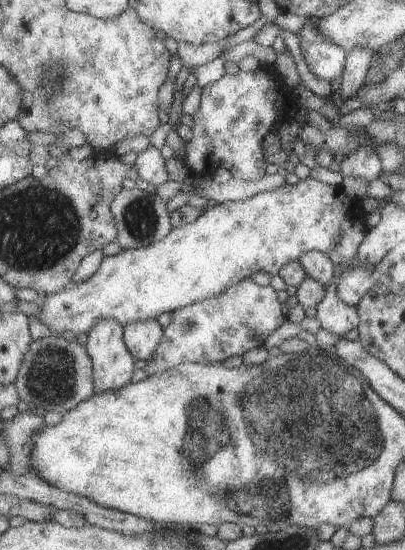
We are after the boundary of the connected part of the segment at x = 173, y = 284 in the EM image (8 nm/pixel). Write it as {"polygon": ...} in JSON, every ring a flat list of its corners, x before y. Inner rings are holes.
{"polygon":[[308,177,298,184,285,184,279,189,246,200,217,204,194,222,175,228,165,239,153,245,123,249,121,253,103,259,97,273,84,284,48,294,45,301,39,302,42,312,34,319,34,324,42,321,53,331,53,335,60,337,67,331,73,331,76,335,89,334,98,321,107,318,117,318,123,325,157,319,163,313,174,313,219,295,257,271,267,272,271,276,281,275,286,265,301,261,309,252,326,253,337,266,345,268,358,257,366,240,365,221,369,213,365,211,362,200,351,197,341,185,334,186]]}

